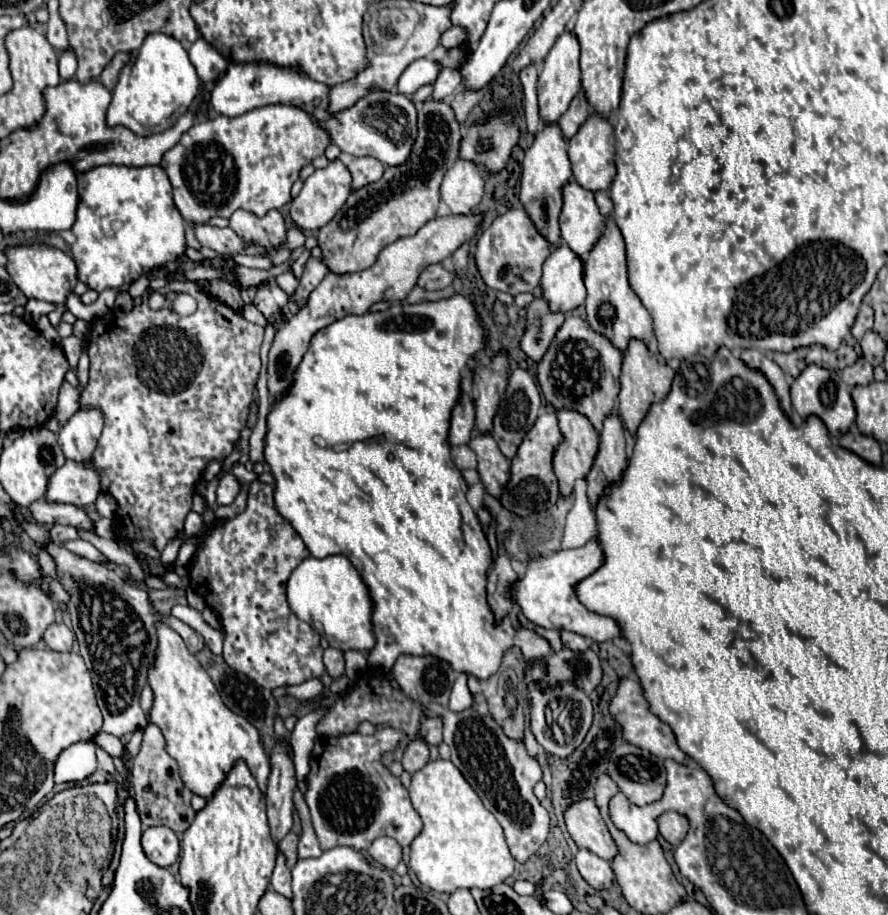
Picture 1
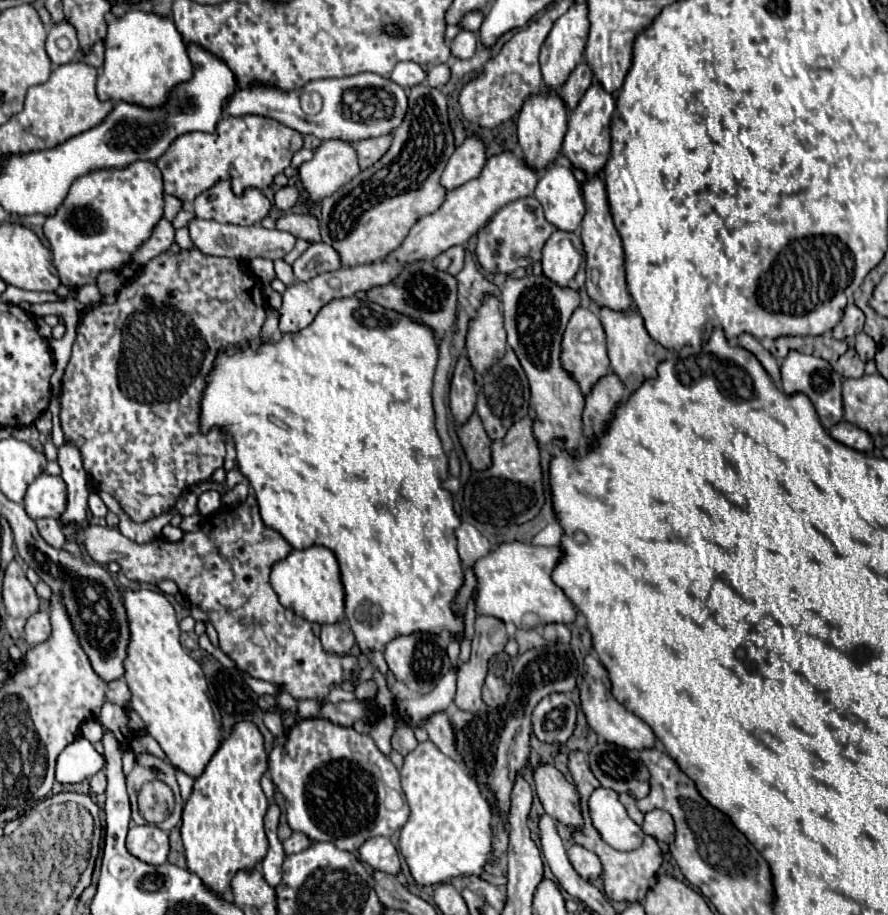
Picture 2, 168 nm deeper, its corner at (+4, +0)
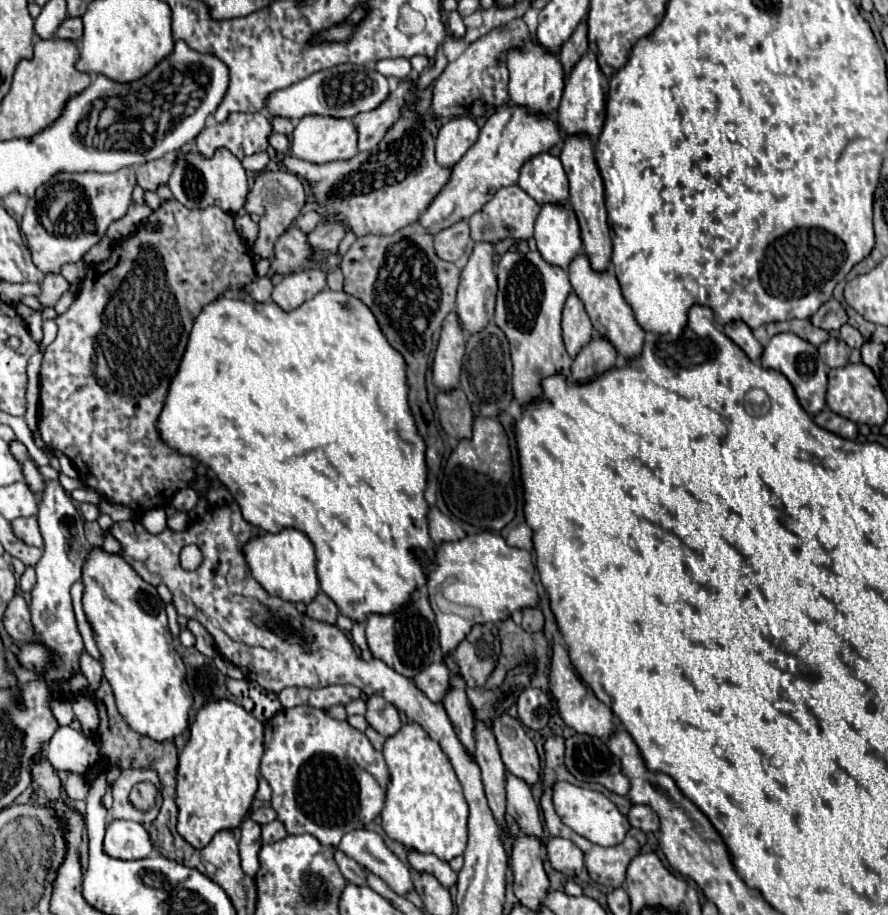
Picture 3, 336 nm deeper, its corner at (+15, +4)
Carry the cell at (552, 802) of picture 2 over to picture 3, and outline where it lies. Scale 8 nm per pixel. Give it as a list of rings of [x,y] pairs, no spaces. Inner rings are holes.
[[[504,714],[492,724],[492,732],[506,770],[520,776],[528,786],[536,786],[540,782],[540,756],[534,742],[522,730],[522,724]]]

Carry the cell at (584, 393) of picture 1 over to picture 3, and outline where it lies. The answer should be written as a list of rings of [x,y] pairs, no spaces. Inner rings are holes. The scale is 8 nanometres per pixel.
[[[574,292],[568,296],[564,304],[562,336],[564,336],[564,346],[570,358],[576,358],[576,352],[580,352],[580,348],[584,348],[584,344],[588,344],[588,340],[592,340],[594,336],[594,328],[584,310],[584,304]]]

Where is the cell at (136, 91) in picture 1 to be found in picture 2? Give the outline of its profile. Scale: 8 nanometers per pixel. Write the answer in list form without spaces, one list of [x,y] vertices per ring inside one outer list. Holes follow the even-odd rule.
[[[131,10],[123,16],[109,12],[105,22],[105,62],[97,76],[97,96],[101,100],[131,100],[133,104],[155,108],[155,104],[163,104],[163,100],[167,100],[167,92],[171,92],[179,80],[187,80],[187,76],[191,76],[193,66],[187,56],[187,46],[171,18]]]

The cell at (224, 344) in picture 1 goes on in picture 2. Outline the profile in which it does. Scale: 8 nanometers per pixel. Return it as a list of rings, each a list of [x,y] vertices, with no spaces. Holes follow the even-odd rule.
[[[199,248],[181,250],[181,252],[163,252],[155,258],[151,258],[141,272],[127,284],[123,284],[117,292],[117,300],[113,304],[99,304],[93,308],[87,308],[79,326],[77,326],[77,338],[73,344],[73,352],[69,358],[69,364],[65,368],[63,380],[61,380],[61,430],[65,436],[65,442],[79,448],[83,458],[83,468],[89,474],[89,478],[99,486],[99,490],[111,494],[121,508],[131,516],[135,522],[145,522],[155,516],[161,516],[163,512],[169,512],[181,492],[189,488],[191,484],[197,484],[199,480],[209,480],[211,474],[223,466],[225,458],[225,436],[217,428],[213,428],[209,434],[199,432],[199,396],[203,392],[205,376],[211,372],[211,364],[215,360],[215,352],[219,348],[231,348],[231,344],[249,344],[259,338],[263,320],[267,316],[265,310],[265,294],[261,280],[247,268],[243,260],[239,258],[217,258],[201,254]],[[143,298],[151,298],[151,304],[143,302]]]

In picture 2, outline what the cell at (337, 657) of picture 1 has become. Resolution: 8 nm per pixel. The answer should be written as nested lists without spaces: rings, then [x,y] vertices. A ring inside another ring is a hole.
[[[347,622],[321,626],[319,638],[323,642],[323,648],[327,652],[335,652],[335,654],[347,654],[351,650],[351,646],[355,644],[355,636]]]

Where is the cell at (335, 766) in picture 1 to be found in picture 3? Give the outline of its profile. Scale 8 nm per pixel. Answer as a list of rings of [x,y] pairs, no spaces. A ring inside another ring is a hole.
[[[296,706],[296,708],[280,710],[272,720],[268,720],[264,724],[264,756],[262,756],[262,764],[260,764],[260,774],[268,780],[268,784],[272,788],[274,810],[278,814],[278,820],[286,826],[288,834],[306,834],[308,832],[308,834],[316,836],[326,846],[334,846],[336,848],[344,834],[348,834],[352,830],[358,830],[358,828],[364,828],[368,822],[372,822],[384,810],[384,796],[386,796],[386,788],[384,786],[388,782],[388,768],[384,764],[382,754],[372,748],[372,744],[370,744],[370,740],[366,738],[364,732],[352,728],[348,722],[334,720],[324,710],[318,710],[318,708],[312,708],[312,706]]]

